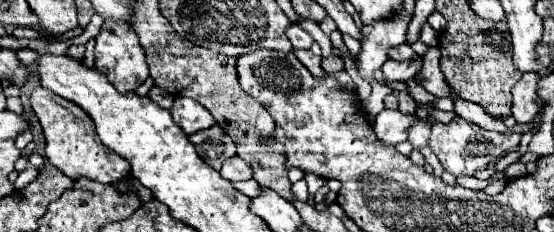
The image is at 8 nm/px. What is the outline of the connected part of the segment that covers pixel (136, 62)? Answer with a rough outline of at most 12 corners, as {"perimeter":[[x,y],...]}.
{"perimeter":[[109,21],[95,45],[95,67],[121,93],[149,77],[129,23]]}

